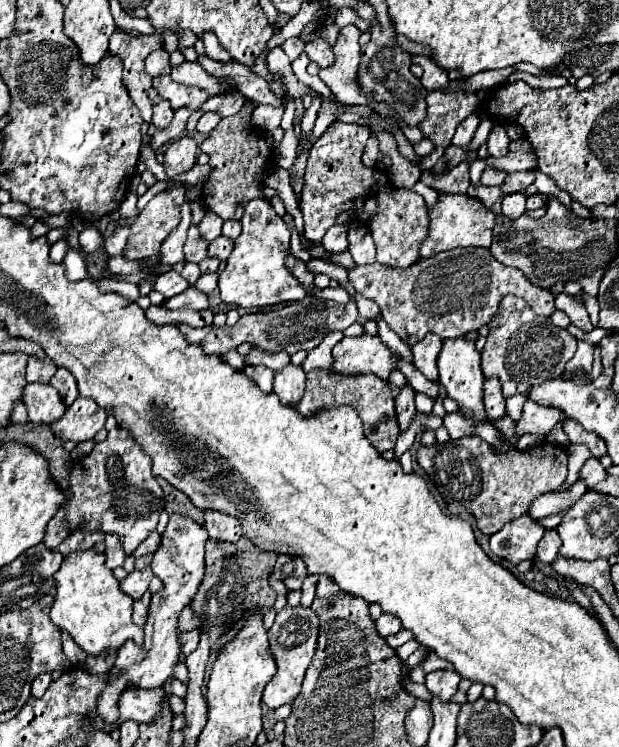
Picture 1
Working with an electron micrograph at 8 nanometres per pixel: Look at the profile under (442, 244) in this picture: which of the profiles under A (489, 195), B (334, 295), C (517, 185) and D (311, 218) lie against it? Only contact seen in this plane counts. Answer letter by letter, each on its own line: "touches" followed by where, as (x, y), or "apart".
A: touches (488, 208)
B: apart
C: apart
D: touches (426, 234)

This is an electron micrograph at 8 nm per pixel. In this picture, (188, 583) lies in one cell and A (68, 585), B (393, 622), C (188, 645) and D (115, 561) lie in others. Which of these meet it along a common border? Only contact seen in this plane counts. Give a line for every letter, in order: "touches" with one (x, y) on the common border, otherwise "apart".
A: touches (134, 642)
B: apart
C: touches (180, 645)
D: apart

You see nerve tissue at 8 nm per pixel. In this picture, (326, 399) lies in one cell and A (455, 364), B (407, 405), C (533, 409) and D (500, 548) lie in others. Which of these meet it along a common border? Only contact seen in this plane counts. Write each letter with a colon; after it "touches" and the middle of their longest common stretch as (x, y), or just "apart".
A: apart
B: touches (395, 416)
C: apart
D: apart

